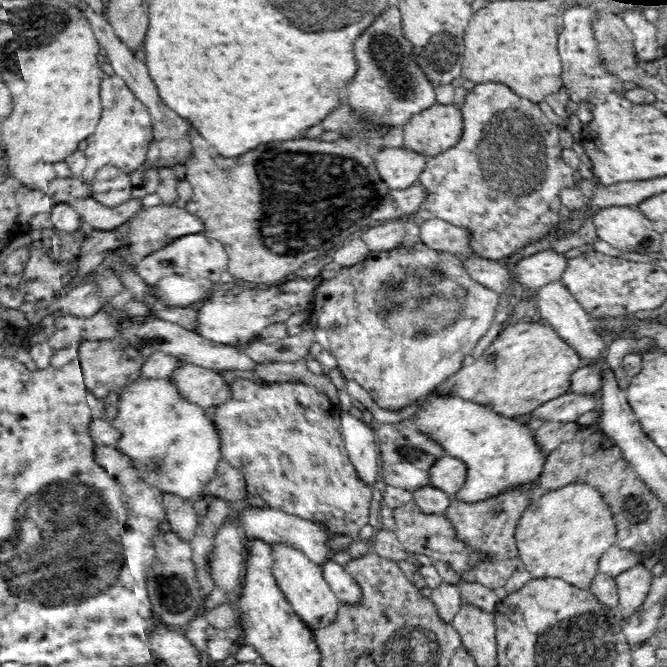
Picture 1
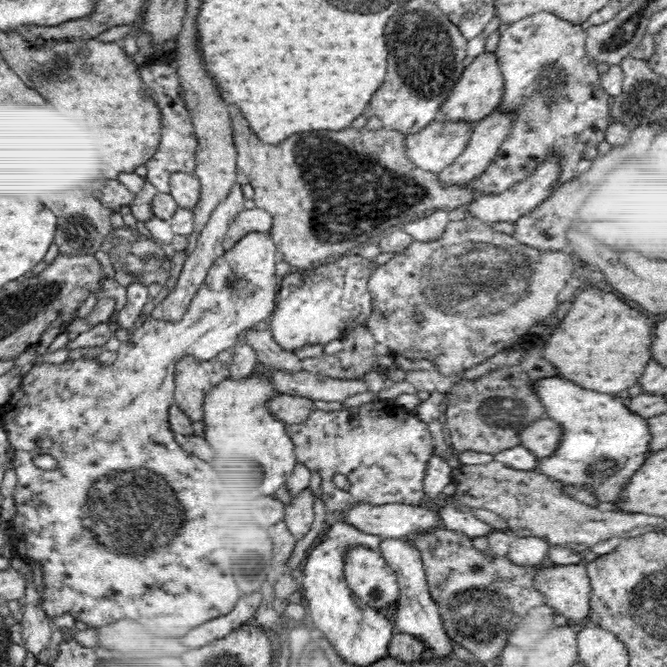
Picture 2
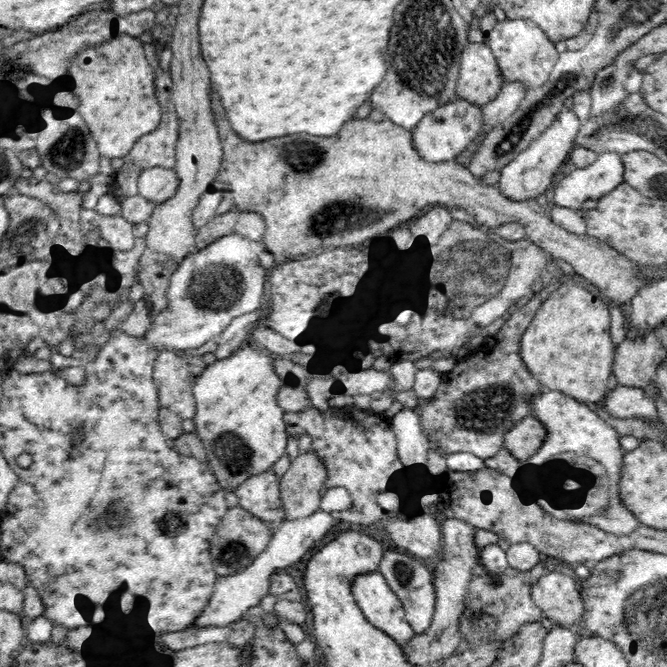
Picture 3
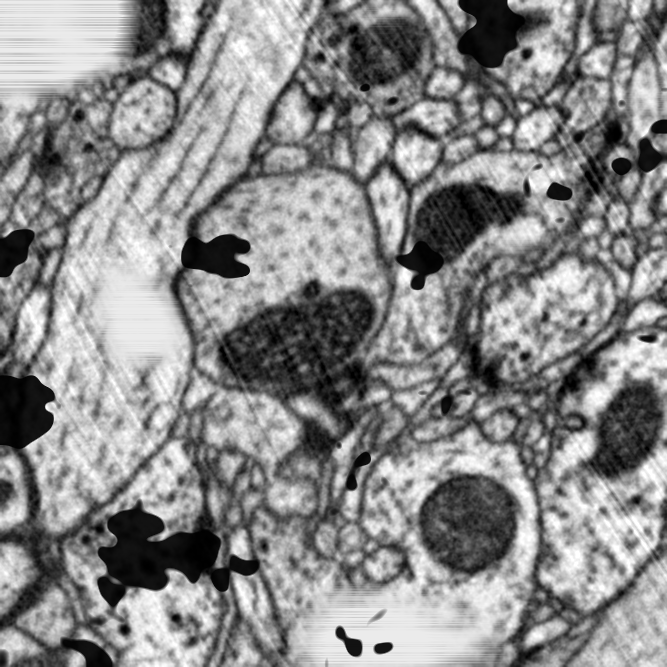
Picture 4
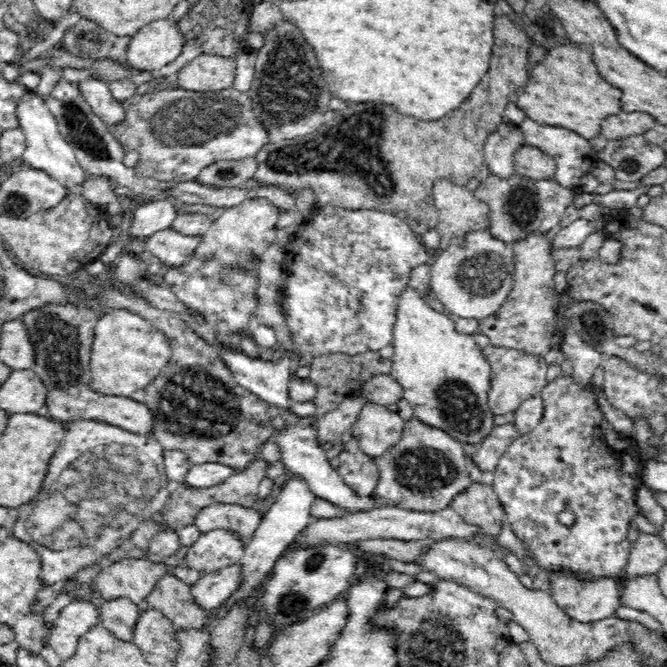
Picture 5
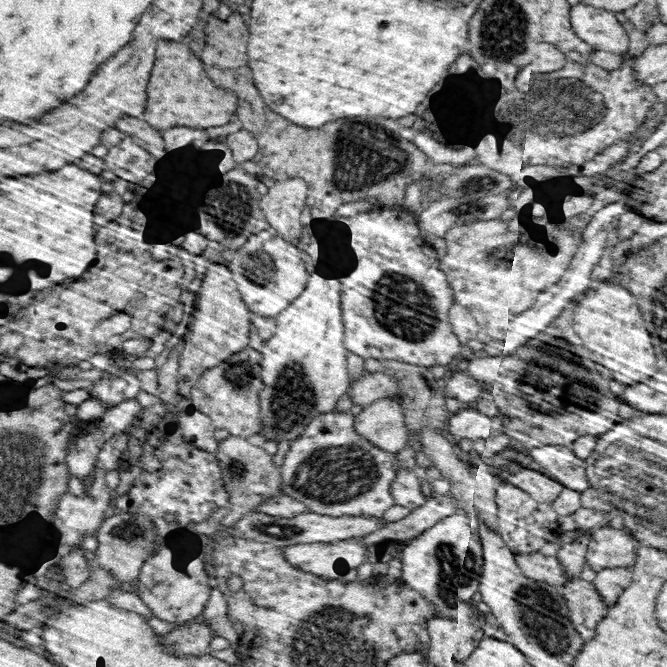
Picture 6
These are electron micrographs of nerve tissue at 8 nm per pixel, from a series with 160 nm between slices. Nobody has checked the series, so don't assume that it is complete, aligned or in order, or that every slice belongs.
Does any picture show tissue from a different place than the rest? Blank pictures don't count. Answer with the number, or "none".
4

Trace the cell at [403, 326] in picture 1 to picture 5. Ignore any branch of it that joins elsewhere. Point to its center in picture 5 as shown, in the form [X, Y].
[173, 250]

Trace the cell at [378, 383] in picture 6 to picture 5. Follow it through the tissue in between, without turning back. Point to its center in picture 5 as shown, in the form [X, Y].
[381, 389]

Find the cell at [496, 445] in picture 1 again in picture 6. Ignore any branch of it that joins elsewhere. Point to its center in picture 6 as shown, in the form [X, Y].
[660, 476]

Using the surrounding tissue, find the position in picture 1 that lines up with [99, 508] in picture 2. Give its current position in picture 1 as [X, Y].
[26, 536]

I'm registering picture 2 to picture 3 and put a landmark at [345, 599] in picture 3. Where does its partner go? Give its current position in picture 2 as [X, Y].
[342, 590]

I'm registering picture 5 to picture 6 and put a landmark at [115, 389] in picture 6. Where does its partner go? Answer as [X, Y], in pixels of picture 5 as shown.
[618, 384]

